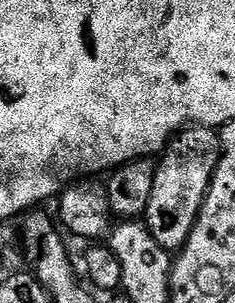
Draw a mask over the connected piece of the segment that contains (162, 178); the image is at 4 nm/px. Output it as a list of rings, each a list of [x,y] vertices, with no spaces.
[[[205,125],[188,127],[167,142],[153,175],[153,195],[145,214],[147,230],[169,251],[182,249],[207,198],[219,162],[219,133]]]

